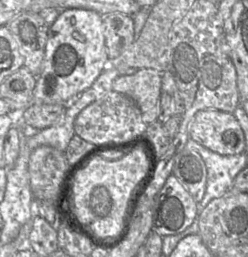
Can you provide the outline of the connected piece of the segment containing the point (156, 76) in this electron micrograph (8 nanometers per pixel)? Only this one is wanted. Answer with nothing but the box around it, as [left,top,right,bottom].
[113,69,162,124]

